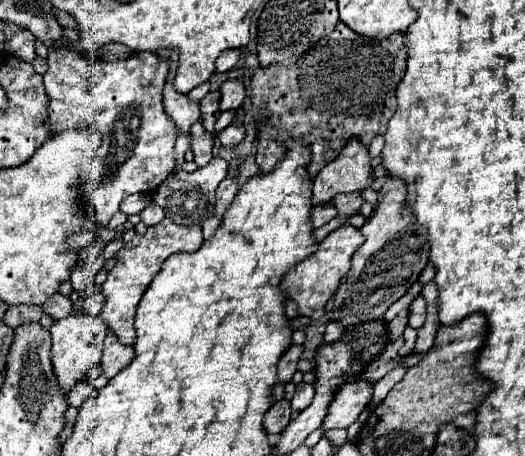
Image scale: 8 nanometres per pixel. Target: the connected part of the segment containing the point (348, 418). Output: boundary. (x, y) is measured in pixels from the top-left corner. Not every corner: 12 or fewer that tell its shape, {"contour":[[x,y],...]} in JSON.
{"contour":[[371,382],[339,386],[321,430],[347,428],[371,402]]}

